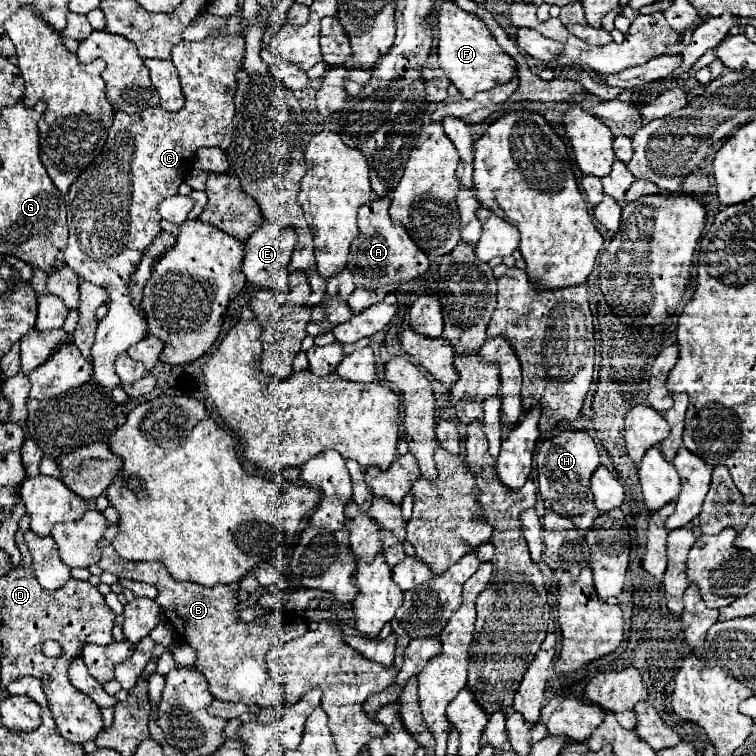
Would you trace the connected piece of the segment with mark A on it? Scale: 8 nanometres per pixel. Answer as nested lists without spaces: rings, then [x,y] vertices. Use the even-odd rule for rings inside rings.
[[[387,196],[375,198],[375,200],[371,200],[371,202],[367,202],[359,208],[359,240],[353,242],[353,246],[349,250],[349,258],[347,258],[347,266],[353,270],[355,286],[363,286],[363,288],[369,288],[369,290],[379,290],[379,288],[385,288],[389,282],[403,282],[403,280],[421,276],[429,268],[427,254],[419,246],[415,246],[415,242],[409,238],[407,230],[405,230],[405,226],[399,226],[391,220],[387,208],[389,208],[389,198]]]

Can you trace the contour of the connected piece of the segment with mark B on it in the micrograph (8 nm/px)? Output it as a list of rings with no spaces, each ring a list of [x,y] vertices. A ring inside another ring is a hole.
[[[109,540],[99,542],[101,560],[97,562],[103,572],[111,572],[117,578],[149,582],[159,594],[155,602],[163,608],[165,616],[171,620],[181,638],[197,650],[195,668],[205,674],[209,690],[217,700],[223,702],[245,702],[257,706],[279,706],[283,702],[283,684],[277,684],[267,670],[267,652],[271,650],[271,640],[261,634],[261,618],[253,622],[241,622],[235,610],[235,592],[239,586],[201,586],[189,582],[177,582],[161,566],[161,562],[129,562],[123,560],[111,546]]]

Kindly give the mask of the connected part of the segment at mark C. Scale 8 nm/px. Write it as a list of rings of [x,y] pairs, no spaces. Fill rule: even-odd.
[[[207,36],[199,42],[181,40],[173,48],[173,64],[179,72],[179,80],[185,97],[183,108],[179,112],[167,112],[161,106],[147,108],[139,114],[125,114],[117,112],[113,118],[113,126],[109,128],[109,138],[101,150],[101,154],[85,168],[85,174],[79,174],[77,180],[71,184],[69,192],[65,194],[67,204],[67,226],[69,226],[69,242],[65,248],[65,262],[67,266],[87,282],[103,286],[109,292],[109,312],[99,322],[93,352],[93,378],[107,390],[119,384],[115,374],[115,358],[127,352],[129,346],[137,344],[147,334],[145,316],[135,310],[133,298],[129,294],[131,276],[137,270],[143,254],[149,250],[151,242],[161,234],[159,228],[159,214],[157,204],[167,196],[177,194],[179,184],[185,180],[187,172],[191,170],[191,158],[201,146],[217,146],[227,150],[233,136],[233,86],[235,86],[235,72],[241,68],[245,56],[245,38],[243,36]]]

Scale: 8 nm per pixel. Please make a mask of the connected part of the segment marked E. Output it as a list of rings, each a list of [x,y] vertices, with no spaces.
[[[263,220],[261,226],[245,240],[245,256],[243,256],[243,266],[241,266],[243,274],[247,276],[249,282],[257,286],[287,292],[287,276],[289,276],[287,266],[289,266],[295,244],[297,244],[297,232],[291,226],[277,228],[269,220]]]

